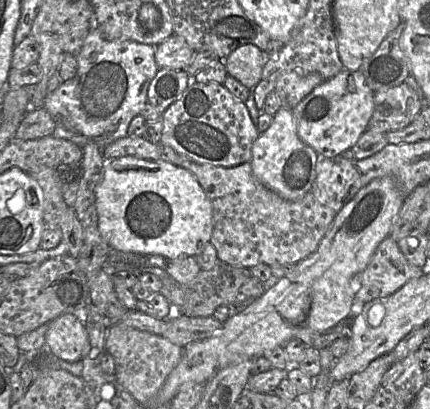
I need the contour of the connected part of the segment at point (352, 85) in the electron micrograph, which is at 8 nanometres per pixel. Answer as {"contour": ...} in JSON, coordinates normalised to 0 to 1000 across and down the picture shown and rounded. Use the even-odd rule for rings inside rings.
{"contour":[[[793,171],[777,188],[735,210],[679,267],[693,333],[742,384],[781,384],[816,364],[853,318],[870,269],[867,240],[870,222],[856,210],[840,171]]]}

